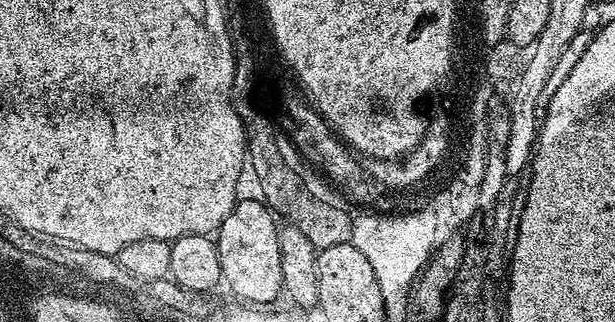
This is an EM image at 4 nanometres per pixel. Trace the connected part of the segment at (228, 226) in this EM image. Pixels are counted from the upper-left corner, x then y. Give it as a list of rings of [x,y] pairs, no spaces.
[[[241,197],[237,201],[226,220],[222,220],[214,241],[222,264],[223,285],[228,285],[240,297],[237,299],[245,303],[272,304],[277,301],[276,297],[281,297],[284,288],[282,262],[278,256],[278,218],[256,198]]]

